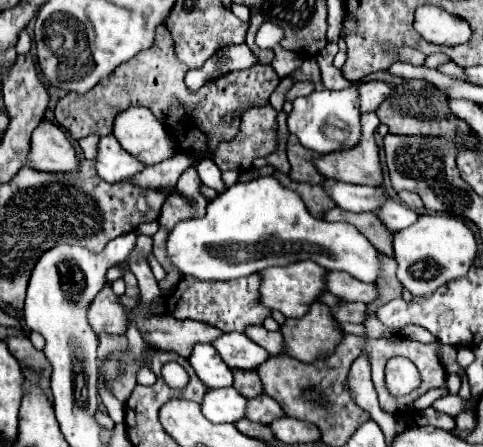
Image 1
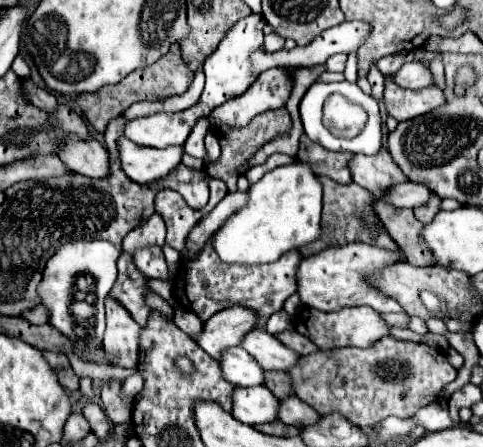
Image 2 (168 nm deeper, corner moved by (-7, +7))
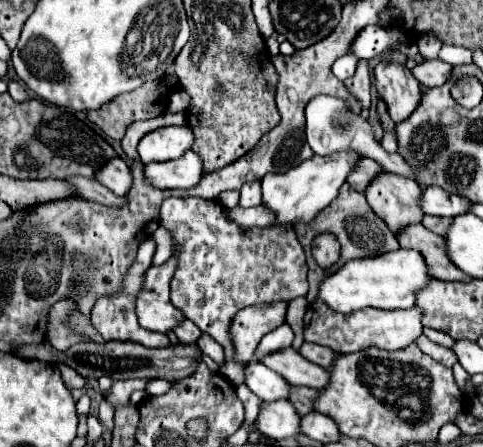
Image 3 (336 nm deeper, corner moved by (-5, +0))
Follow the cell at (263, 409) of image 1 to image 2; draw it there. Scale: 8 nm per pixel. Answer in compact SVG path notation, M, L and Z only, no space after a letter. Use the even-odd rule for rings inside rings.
M291 395L285 401L281 401L281 409L279 409L279 419L287 425L295 425L295 427L309 427L311 423L319 421L321 415L315 413L315 409L311 409L307 403L299 401L299 397Z

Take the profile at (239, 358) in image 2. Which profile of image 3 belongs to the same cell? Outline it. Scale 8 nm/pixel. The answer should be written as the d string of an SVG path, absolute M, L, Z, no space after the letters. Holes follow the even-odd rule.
M253 360L245 366L245 384L263 402L281 400L281 398L285 398L285 392L289 392L289 384L257 360Z

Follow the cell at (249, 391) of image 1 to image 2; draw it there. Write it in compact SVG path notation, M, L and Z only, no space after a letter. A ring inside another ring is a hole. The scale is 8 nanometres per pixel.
M267 371L265 377L267 377L267 387L275 393L277 399L283 399L283 397L289 397L293 395L293 385L291 385L291 377L287 377L289 373L283 373L283 371Z

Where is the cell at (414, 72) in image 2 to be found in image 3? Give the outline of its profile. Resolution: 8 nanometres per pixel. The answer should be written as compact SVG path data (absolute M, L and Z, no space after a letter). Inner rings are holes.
M425 60L423 64L417 64L411 74L415 76L415 80L427 88L433 86L441 86L447 82L449 74L451 74L451 64L443 62L443 60Z

